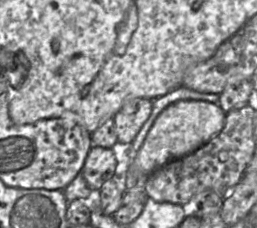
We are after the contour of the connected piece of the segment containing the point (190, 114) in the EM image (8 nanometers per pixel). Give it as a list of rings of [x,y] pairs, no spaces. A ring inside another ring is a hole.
[[[181,100],[173,103],[158,115],[140,149],[132,155],[121,155],[123,157],[123,160],[121,159],[121,168],[123,167],[123,162],[126,162],[126,165],[133,165],[140,172],[150,175],[171,160],[181,158],[196,151],[211,138],[218,135],[225,124],[225,117],[226,113],[218,104],[197,100]]]

